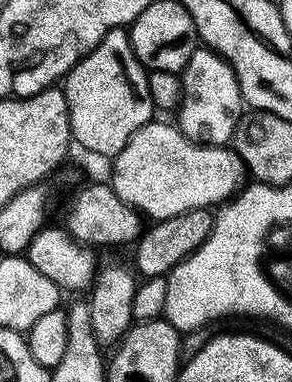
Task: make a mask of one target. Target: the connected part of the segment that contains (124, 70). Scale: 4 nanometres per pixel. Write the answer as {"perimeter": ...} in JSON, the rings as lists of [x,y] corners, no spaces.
{"perimeter":[[[117,28],[115,32],[110,32],[100,42],[100,46],[94,52],[84,57],[76,65],[70,75],[64,81],[64,91],[68,98],[70,107],[70,131],[73,143],[97,154],[118,157],[131,142],[137,131],[155,119],[156,109],[152,102],[150,93],[150,78],[148,70],[136,58],[132,50],[130,33],[127,29]]]}

